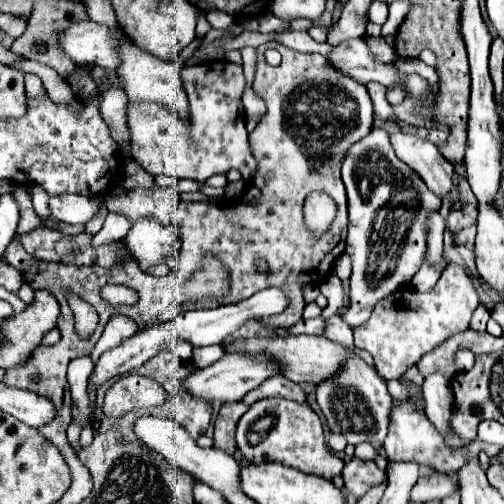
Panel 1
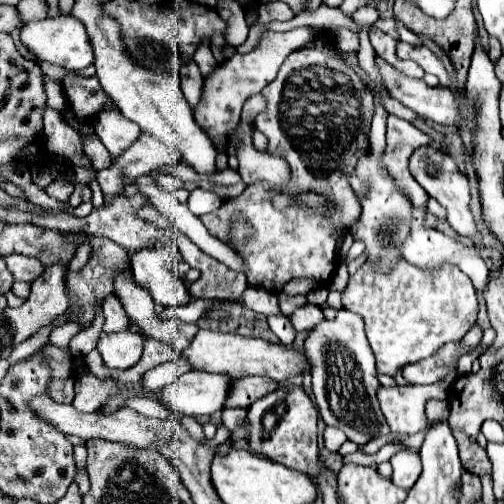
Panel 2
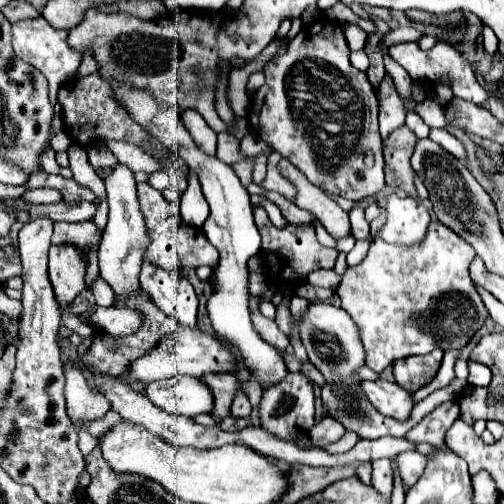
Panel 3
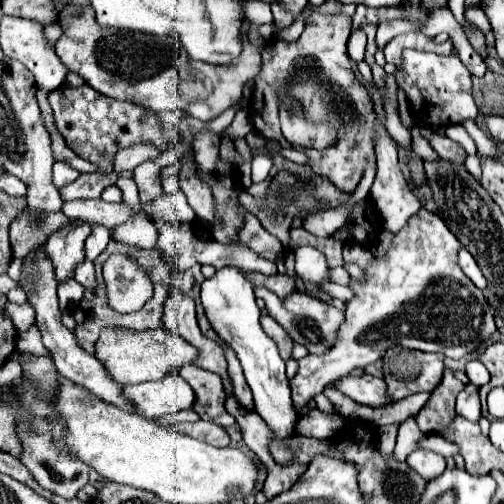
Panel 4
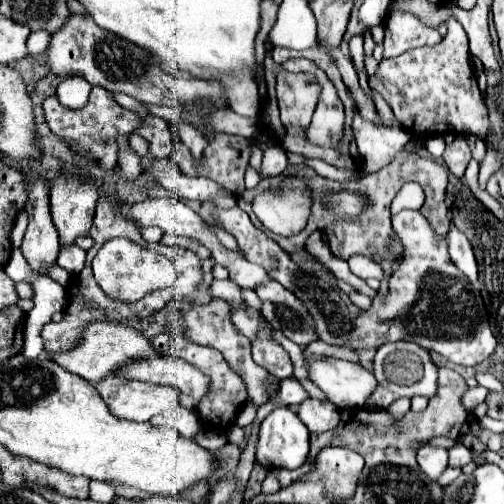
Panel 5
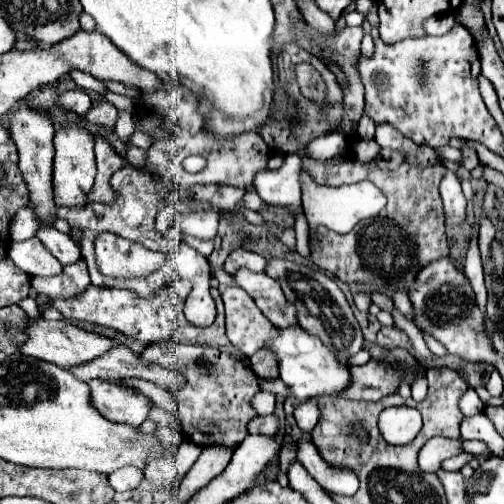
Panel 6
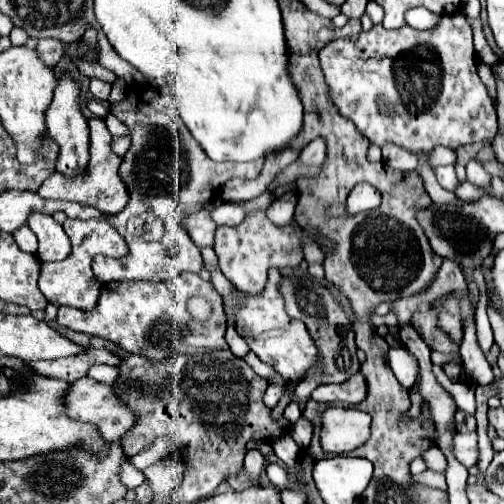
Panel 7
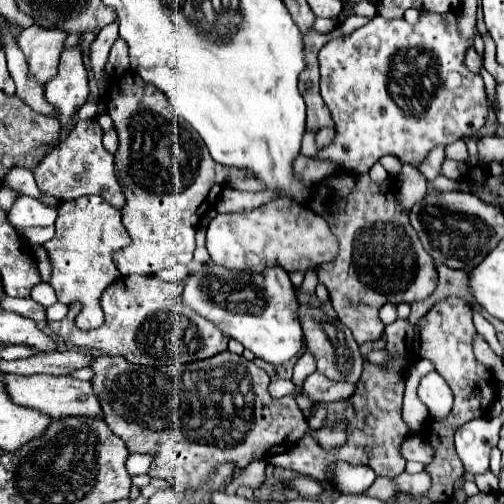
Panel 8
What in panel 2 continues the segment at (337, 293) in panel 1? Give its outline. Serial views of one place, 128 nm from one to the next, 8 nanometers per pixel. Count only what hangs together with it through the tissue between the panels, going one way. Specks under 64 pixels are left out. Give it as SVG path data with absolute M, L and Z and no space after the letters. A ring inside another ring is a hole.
M307 303L294 310L294 314L290 316L290 320L292 320L296 332L304 332L304 330L312 328L316 322L324 320L324 314L318 306Z

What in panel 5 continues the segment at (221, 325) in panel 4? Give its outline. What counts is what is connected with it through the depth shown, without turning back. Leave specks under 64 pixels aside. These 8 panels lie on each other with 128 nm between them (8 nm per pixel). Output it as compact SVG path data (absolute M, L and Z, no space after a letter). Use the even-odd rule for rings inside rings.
M214 280L210 286L210 294L212 294L212 298L222 298L232 304L242 304L240 286L234 284L232 280ZM278 408L270 412L260 424L254 464L262 468L300 468L308 460L310 452L310 432L298 420L298 416L290 408Z

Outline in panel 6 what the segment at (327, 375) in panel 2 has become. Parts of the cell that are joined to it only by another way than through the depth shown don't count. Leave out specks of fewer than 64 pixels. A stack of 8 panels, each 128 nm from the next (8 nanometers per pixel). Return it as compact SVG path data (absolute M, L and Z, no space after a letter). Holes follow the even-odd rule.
M238 268L232 276L236 284L252 296L256 306L276 328L296 324L296 308L284 300L282 288L276 280L272 280L268 274L256 274L248 268Z

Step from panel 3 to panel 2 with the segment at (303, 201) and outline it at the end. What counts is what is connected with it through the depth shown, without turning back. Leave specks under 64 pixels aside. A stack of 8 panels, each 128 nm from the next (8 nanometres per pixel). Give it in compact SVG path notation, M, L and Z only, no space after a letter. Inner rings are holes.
M240 120L240 126L236 128L236 150L238 150L238 160L240 160L240 176L246 184L254 182L268 182L276 190L284 192L288 188L286 184L290 182L290 168L288 162L280 156L268 156L260 154L254 144L252 144L252 124Z

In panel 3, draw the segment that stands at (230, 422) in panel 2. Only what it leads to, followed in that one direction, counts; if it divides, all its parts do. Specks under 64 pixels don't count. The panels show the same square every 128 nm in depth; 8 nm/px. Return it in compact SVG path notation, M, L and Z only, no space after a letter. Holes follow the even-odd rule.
M238 392L238 394L236 394L230 412L232 412L234 418L246 418L246 416L250 416L252 404L250 404L250 400L248 400L248 396L246 396L244 392Z

